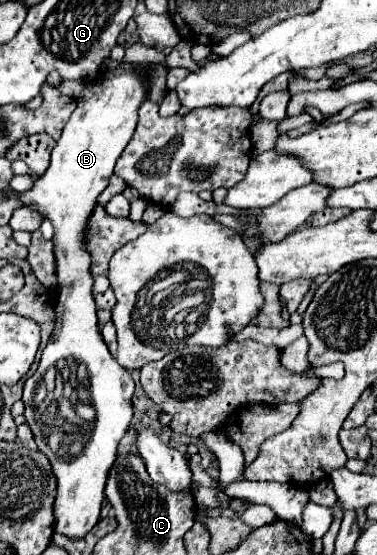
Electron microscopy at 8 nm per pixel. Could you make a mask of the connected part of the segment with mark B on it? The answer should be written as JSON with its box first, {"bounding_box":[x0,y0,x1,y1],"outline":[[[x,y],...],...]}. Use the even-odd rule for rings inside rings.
{"bounding_box":[21,69,147,539],"outline":[[[141,69],[103,73],[85,85],[77,97],[77,109],[59,137],[51,165],[35,187],[21,193],[21,201],[45,215],[55,225],[55,257],[59,279],[59,325],[43,349],[37,371],[23,385],[25,419],[31,427],[39,451],[43,451],[57,477],[55,531],[81,539],[99,521],[105,501],[103,487],[107,471],[115,461],[117,443],[127,433],[133,407],[133,377],[109,353],[97,323],[93,299],[93,275],[87,271],[87,251],[79,247],[83,223],[97,203],[97,195],[107,187],[117,159],[131,141],[137,127],[137,111],[147,99],[147,75]]]}

